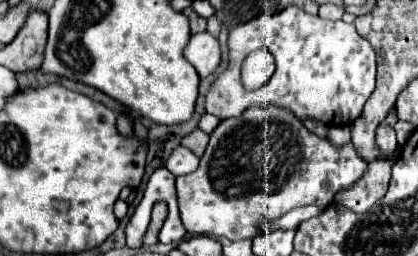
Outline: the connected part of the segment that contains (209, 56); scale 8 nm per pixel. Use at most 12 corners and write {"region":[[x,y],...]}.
{"region":[[208,32],[192,34],[184,58],[206,78],[220,64]]}

